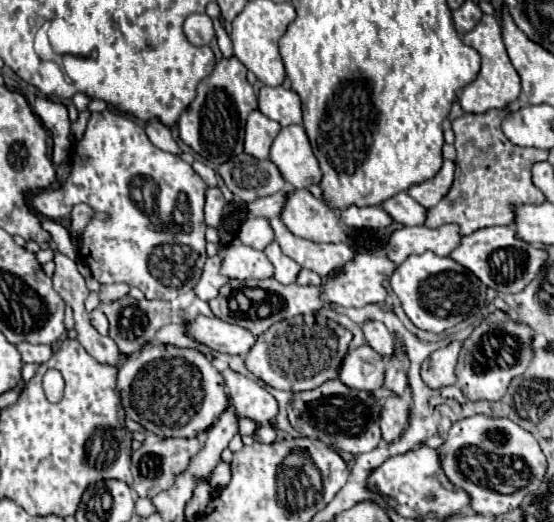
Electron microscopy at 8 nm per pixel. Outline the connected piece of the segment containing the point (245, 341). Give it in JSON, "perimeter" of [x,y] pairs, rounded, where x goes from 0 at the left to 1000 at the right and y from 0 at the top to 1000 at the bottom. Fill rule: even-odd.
{"perimeter":[[[357,607],[354,615],[343,619],[339,642],[375,661],[379,669],[390,669],[412,680],[437,680],[437,684],[462,657],[462,646],[451,634],[444,634],[440,626],[408,619],[394,607]]]}

